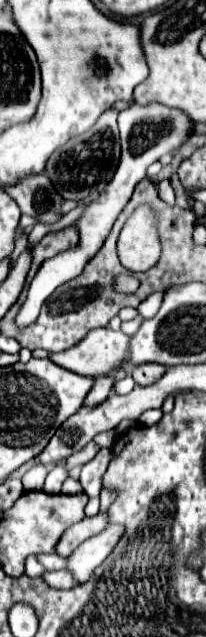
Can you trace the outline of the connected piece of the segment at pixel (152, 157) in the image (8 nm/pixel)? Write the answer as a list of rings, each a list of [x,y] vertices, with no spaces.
[[[130,104],[126,106],[120,114],[118,114],[118,128],[120,128],[120,142],[122,142],[122,156],[116,168],[116,174],[112,176],[112,180],[108,182],[108,186],[96,196],[92,198],[84,212],[80,214],[80,218],[74,222],[76,230],[80,234],[80,244],[64,254],[58,254],[52,260],[46,260],[42,264],[42,268],[36,274],[36,318],[40,314],[40,308],[44,304],[44,300],[54,292],[54,288],[60,282],[68,282],[72,278],[76,278],[82,268],[84,262],[88,258],[92,258],[92,254],[96,254],[104,242],[104,238],[110,234],[116,218],[120,216],[122,208],[128,204],[134,186],[146,176],[146,168],[160,160],[162,154],[180,148],[182,144],[188,142],[190,138],[190,120],[186,114],[180,114],[178,110],[160,106],[160,104],[148,104],[148,106],[140,106],[140,104]]]

